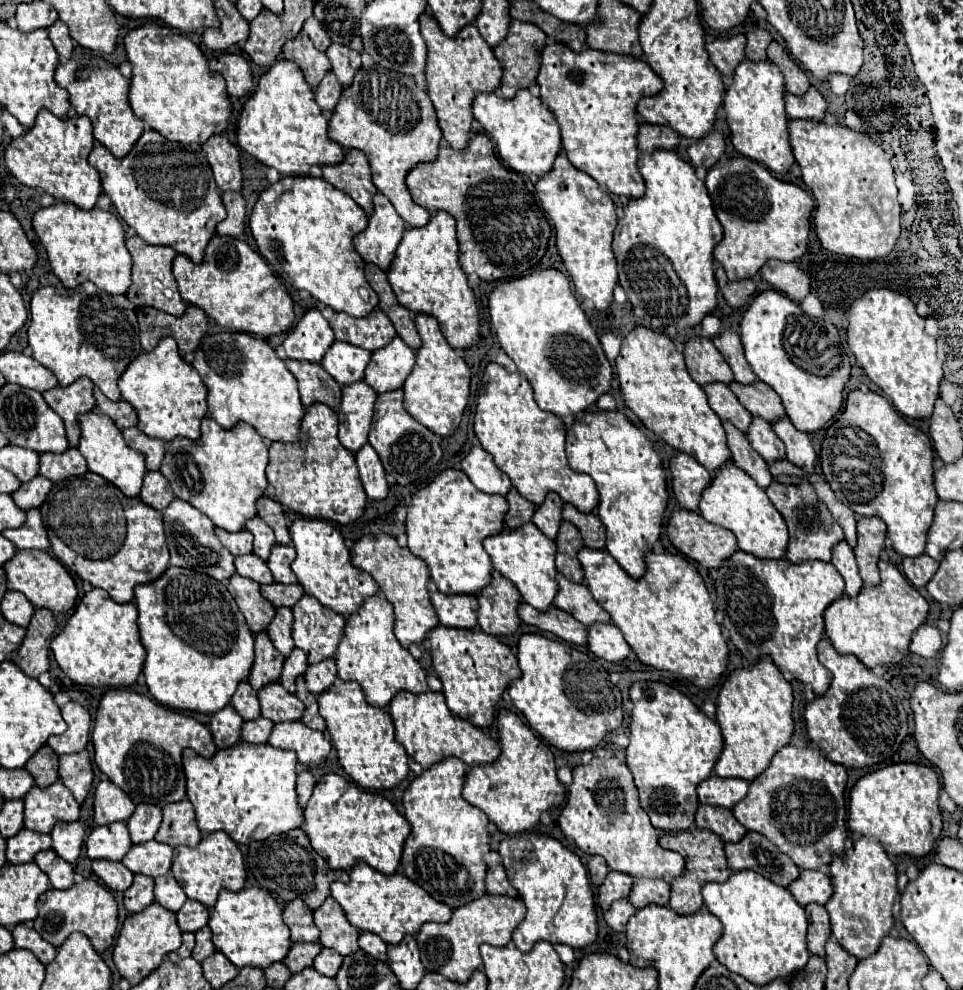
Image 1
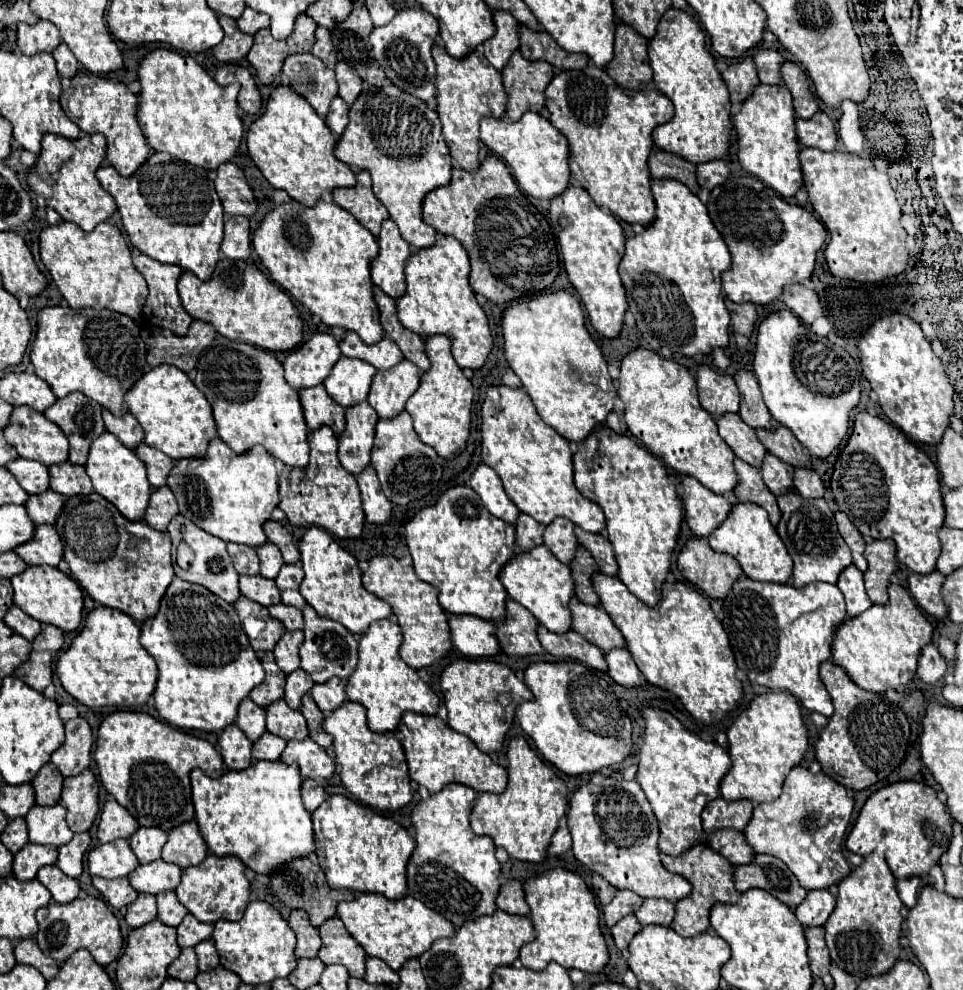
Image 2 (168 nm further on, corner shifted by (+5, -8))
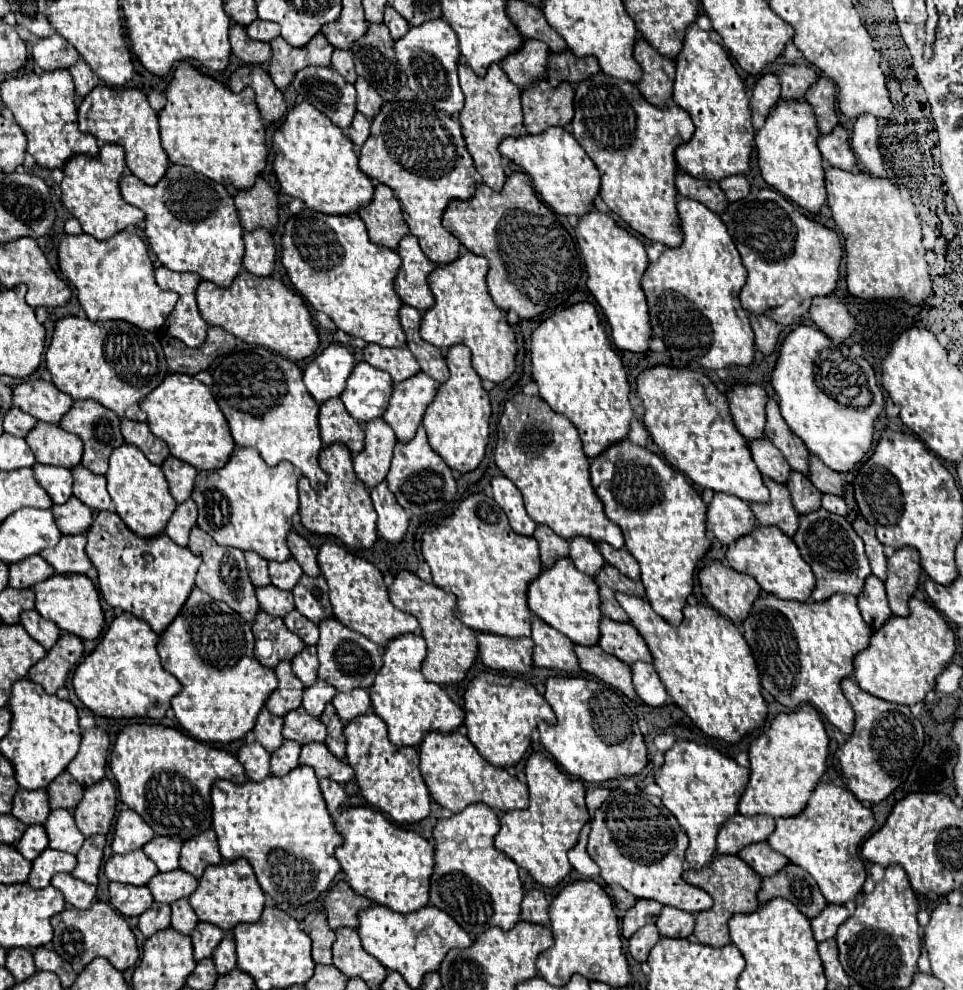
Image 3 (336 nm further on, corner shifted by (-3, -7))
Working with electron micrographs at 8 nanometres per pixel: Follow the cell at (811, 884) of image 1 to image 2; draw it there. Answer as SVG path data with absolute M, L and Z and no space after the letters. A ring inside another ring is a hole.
M809 891L805 903L795 909L803 927L821 927L835 909L835 897L829 891Z

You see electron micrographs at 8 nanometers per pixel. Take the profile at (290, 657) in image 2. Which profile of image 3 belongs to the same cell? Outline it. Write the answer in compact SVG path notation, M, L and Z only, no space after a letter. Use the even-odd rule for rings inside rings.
M305 646L305 650L301 650L301 654L291 660L291 668L303 686L311 686L317 680L317 666L319 662L315 646Z

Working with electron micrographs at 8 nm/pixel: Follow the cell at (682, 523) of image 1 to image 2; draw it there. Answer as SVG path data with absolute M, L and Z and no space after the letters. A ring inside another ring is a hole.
M689 539L677 555L683 577L713 599L725 599L739 579L741 565L731 555L715 553L705 539Z

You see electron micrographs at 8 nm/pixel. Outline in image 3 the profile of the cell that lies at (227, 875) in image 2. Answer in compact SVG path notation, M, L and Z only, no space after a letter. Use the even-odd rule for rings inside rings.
M239 858L237 862L207 866L205 874L199 878L197 890L189 896L189 904L199 920L215 924L223 930L231 930L239 922L257 922L265 904L265 896L249 862Z

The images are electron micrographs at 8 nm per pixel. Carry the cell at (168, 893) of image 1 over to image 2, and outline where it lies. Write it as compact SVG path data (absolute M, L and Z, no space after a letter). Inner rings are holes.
M163 891L157 895L157 909L159 909L159 919L169 925L169 927L179 927L183 917L189 913L177 899L173 891Z

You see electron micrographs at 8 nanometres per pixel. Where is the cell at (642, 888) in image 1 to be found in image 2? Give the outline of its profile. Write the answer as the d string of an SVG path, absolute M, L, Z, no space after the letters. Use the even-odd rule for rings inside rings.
M643 899L643 905L635 913L639 923L645 925L665 925L671 927L675 917L675 903L663 899Z

